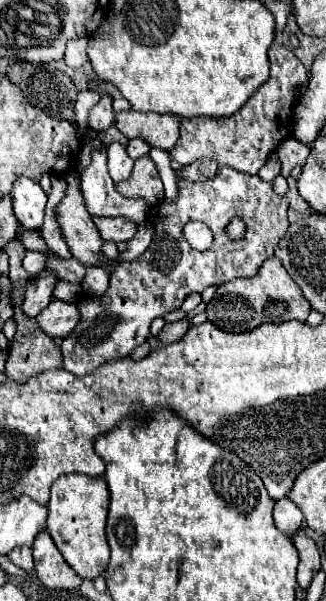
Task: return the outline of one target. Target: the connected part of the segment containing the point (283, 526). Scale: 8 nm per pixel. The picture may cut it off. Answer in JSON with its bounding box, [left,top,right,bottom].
[275,499,303,535]

